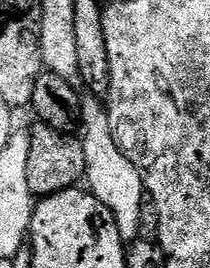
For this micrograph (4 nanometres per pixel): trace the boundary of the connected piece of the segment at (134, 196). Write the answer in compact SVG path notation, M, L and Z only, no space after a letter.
M86 94L82 98L81 123L83 128L85 127L85 132L80 132L79 135L83 145L83 157L85 158L84 182L91 194L100 203L107 205L107 209L113 214L117 222L122 243L128 245L138 238L139 209L147 199L143 172L135 169L135 165L131 165L131 161L127 161L123 149L119 149L119 145L111 133L106 104L98 96Z

